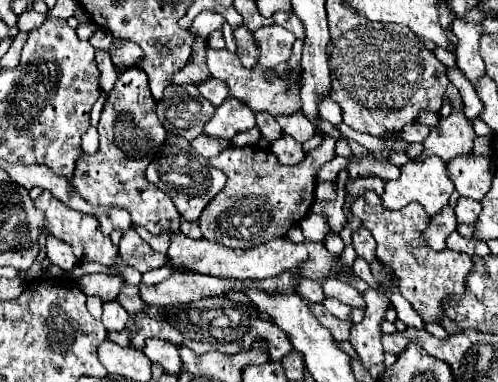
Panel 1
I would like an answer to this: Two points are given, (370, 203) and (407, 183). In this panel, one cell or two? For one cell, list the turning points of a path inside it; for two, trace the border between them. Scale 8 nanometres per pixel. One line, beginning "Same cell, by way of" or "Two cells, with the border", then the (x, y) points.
Two cells, with the border (380, 196), (382, 206), (386, 208), (386, 210), (396, 211), (405, 208), (408, 204), (418, 203), (424, 207), (424, 210), (431, 217)

